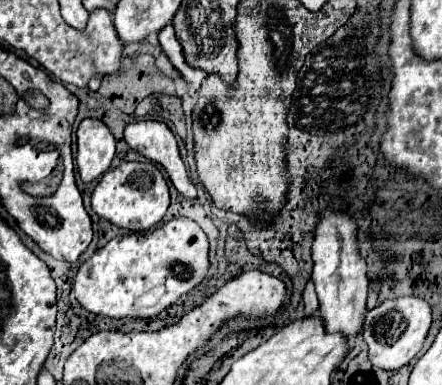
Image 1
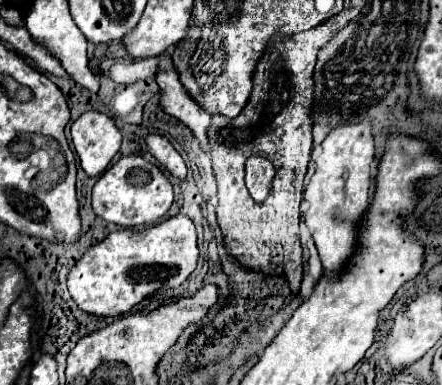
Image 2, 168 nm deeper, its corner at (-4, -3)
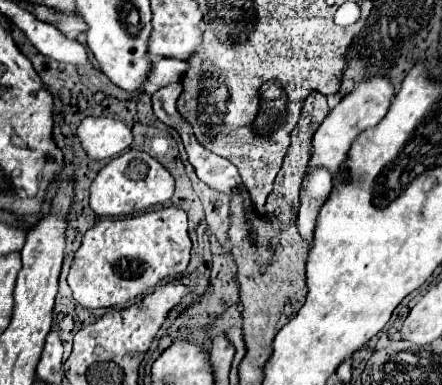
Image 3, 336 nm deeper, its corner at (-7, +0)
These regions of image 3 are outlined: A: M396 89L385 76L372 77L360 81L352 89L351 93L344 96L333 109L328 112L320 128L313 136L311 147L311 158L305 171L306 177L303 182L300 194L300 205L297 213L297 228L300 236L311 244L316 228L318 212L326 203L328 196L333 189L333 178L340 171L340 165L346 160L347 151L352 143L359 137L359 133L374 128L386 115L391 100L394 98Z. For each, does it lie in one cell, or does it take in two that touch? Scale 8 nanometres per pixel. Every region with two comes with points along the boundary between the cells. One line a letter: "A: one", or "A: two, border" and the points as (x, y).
A: two, border (306, 175), (316, 165), (321, 165), (334, 176)

